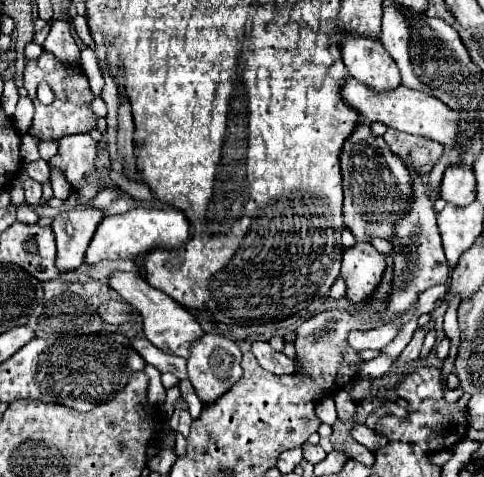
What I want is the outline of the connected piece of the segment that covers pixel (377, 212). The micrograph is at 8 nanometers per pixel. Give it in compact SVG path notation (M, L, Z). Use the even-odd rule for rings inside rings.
M361 123L343 145L341 171L343 171L343 191L345 191L343 217L345 217L347 229L355 235L357 241L373 241L375 237L393 241L395 239L393 223L397 223L399 215L403 215L403 211L407 211L407 199L411 199L411 175L409 175L407 167L395 155L391 155L383 137L373 135L371 129Z

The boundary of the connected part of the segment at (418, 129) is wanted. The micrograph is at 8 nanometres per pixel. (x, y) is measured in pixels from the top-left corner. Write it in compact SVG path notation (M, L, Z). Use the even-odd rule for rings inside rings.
M349 77L341 89L341 95L343 95L345 103L349 103L353 109L359 111L359 115L365 123L379 121L387 127L393 127L393 129L399 129L405 133L413 133L413 135L421 135L421 137L429 137L429 139L439 141L441 145L449 145L449 147L457 139L459 115L455 115L455 111L451 107L447 107L443 101L439 101L423 91L413 91L413 89L407 89L401 85L395 91L373 93L363 83Z

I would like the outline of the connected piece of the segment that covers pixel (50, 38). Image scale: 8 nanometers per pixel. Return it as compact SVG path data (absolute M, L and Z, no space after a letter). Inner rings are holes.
M69 19L51 21L51 33L47 35L43 49L51 51L55 59L63 61L65 65L79 65L79 47L75 45L69 29L71 29Z

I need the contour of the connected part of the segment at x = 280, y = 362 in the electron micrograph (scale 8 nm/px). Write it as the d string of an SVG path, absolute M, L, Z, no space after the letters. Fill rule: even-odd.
M253 343L253 355L257 357L259 365L271 373L277 373L277 375L289 375L289 373L295 373L297 369L297 363L295 359L289 359L285 357L283 353L275 351L269 343Z

